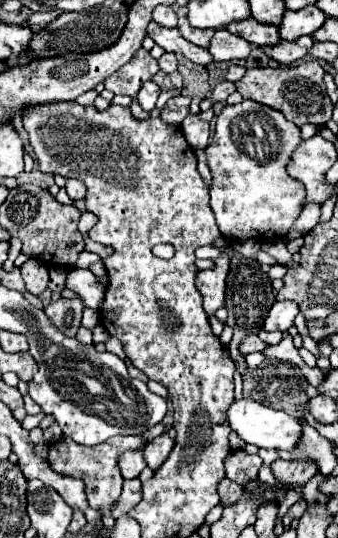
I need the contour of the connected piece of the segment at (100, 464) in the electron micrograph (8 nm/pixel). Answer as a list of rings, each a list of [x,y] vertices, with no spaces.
[[[127,435],[127,437],[111,437],[99,445],[87,447],[87,445],[75,445],[75,441],[67,441],[67,437],[59,439],[57,443],[49,445],[47,461],[53,467],[53,471],[71,475],[75,479],[81,479],[85,483],[87,501],[93,509],[111,509],[111,505],[121,495],[123,475],[119,473],[119,457],[127,451],[141,451],[147,439],[143,435]]]

